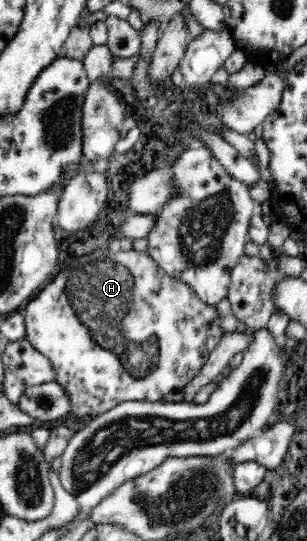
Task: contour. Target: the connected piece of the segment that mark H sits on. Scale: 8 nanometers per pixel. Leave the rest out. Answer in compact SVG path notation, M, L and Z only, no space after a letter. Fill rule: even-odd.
M109 249L95 250L95 252L87 254L87 256L77 258L73 264L77 264L77 268L73 268L73 276L71 276L69 270L61 272L50 287L45 286L28 301L22 307L22 311L27 325L26 339L33 346L33 349L37 350L49 361L54 372L52 381L67 393L69 399L68 412L77 418L79 416L96 417L123 401L161 401L163 396L167 396L169 392L182 391L199 374L211 352L219 344L219 338L225 336L225 332L221 331L219 327L219 320L215 315L215 306L203 304L187 285L168 276L165 271L155 264L155 260L147 256L146 252L135 252L133 249L127 250L127 252L123 252L123 250L111 252Z

